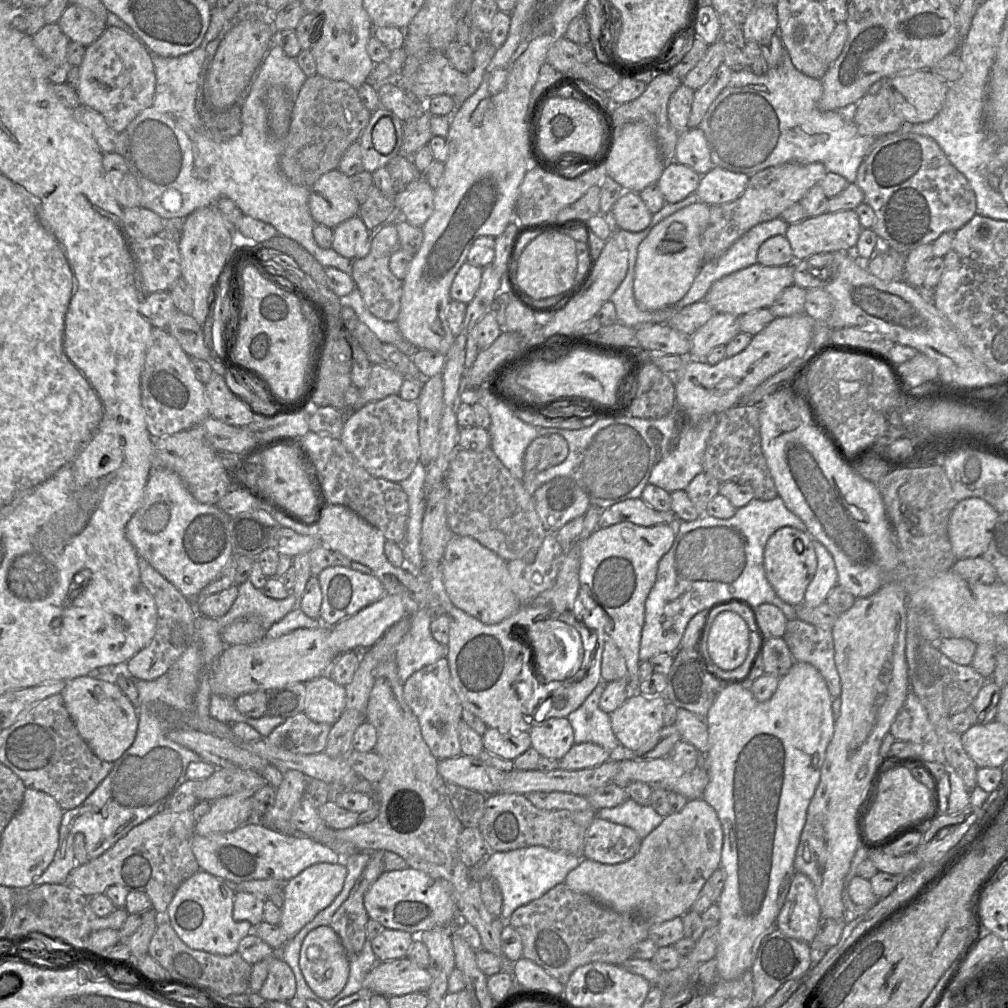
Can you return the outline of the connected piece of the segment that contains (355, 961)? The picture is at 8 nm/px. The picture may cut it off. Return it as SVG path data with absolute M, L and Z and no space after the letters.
M366 939L362 950L356 954L349 956L349 976L343 990L331 999L332 1003L357 993L363 988L363 981L367 973L377 963L371 940Z

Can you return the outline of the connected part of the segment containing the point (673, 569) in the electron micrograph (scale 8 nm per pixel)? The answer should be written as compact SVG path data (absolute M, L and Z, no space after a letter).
M777 496L776 498L768 501L753 499L746 506L737 509L736 514L729 519L719 519L712 517L710 515L704 514L700 518L694 521L677 521L676 524L676 537L671 549L661 558L658 565L658 572L656 582L651 589L645 604L645 622L642 629L642 637L639 651L640 661L650 660L654 656L660 653L676 653L681 646L681 640L687 628L689 621L700 611L708 611L708 609L716 602L721 600L726 600L730 598L742 598L749 601L755 607L758 607L761 604L769 603L777 606L786 616L786 618L794 619L796 618L796 607L789 605L782 601L774 589L768 582L765 569L764 569L764 550L765 546L769 540L769 538L780 528L785 526L796 528L809 536L813 536L809 534L808 527L806 524L794 513L792 513L784 504L784 501Z

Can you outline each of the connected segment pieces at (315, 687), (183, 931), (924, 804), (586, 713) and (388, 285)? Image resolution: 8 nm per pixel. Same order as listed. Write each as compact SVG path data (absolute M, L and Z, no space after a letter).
M323 674L307 685L304 713L313 721L332 725L346 709L346 690Z
M198 870L179 886L165 915L161 917L171 924L179 938L191 949L231 955L237 951L240 941L253 932L249 921L233 918L235 894L226 880Z
M906 764L892 765L881 779L876 802L866 818L868 838L871 840L881 839L898 826L925 815L931 807L932 801L930 785L922 781L910 766Z
M601 681L585 702L567 718L574 731L574 744L591 742L611 752L619 742L612 729L610 714L600 708L600 697L606 683Z
M396 224L381 226L372 234L369 253L352 262L351 277L355 287L360 291L367 309L377 318L386 321L396 321L401 307L402 280L393 275L389 268L391 256L401 249Z

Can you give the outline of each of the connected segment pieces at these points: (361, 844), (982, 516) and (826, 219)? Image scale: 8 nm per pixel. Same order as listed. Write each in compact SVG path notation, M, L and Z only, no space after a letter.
M394 657L374 669L366 720L376 729L375 751L383 758L385 768L376 785L380 802L378 815L370 822L357 823L350 828L325 827L306 836L322 842L350 842L359 851L391 851L401 856L409 867L446 881L452 888L458 907L458 920L476 928L482 941L481 949L503 957L501 933L506 921L486 909L479 879L461 859L458 838L464 826L452 807L446 782L437 770L438 760L424 741L418 719L404 699L403 684Z
M969 497L956 504L948 521L948 536L956 560L975 558L986 552L999 515L981 498Z
M855 210L827 211L819 216L808 217L801 222L789 224L785 237L791 245L795 261L800 261L814 254L848 251L856 246L862 229Z

